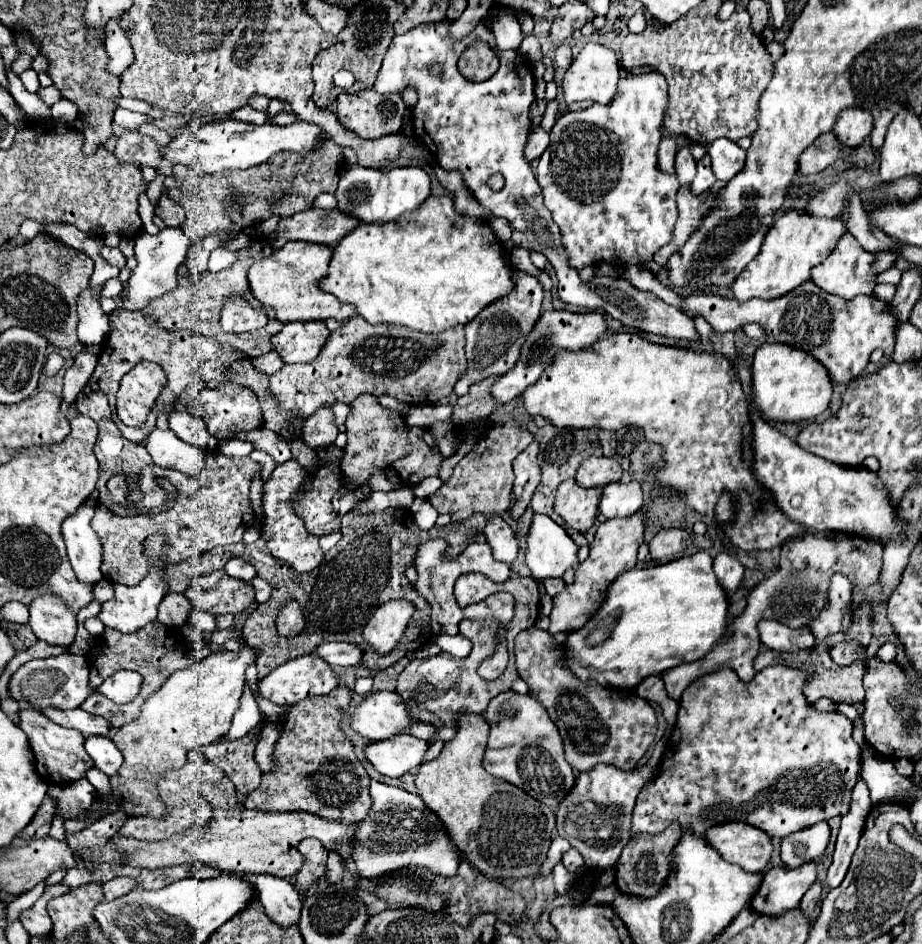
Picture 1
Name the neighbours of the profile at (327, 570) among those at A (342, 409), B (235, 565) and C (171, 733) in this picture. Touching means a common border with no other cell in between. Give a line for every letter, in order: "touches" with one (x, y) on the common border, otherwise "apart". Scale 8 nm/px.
A: apart
B: touches (251, 564)
C: touches (256, 649)

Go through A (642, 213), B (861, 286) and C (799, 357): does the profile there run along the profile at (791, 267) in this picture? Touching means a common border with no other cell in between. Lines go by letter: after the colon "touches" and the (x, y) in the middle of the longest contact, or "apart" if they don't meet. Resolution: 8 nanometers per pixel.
A: apart
B: touches (827, 255)
C: apart

